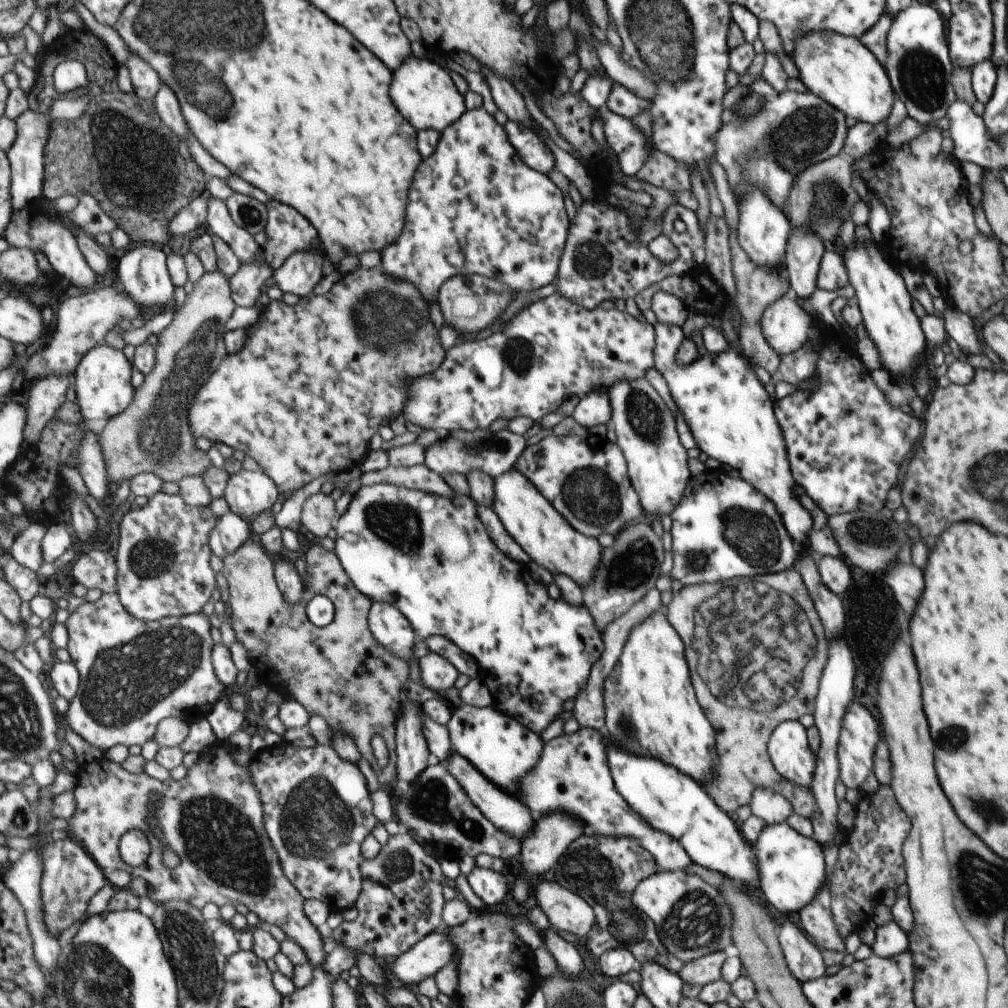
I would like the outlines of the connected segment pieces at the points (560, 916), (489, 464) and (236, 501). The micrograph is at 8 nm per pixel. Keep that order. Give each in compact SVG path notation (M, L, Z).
M542 879L533 886L532 894L554 928L570 932L580 941L595 930L594 910L578 894Z
M476 428L474 432L468 430L454 430L443 434L441 440L434 442L425 449L425 465L438 474L461 473L468 476L470 472L482 471L491 477L505 475L516 468L517 460L526 448L526 440L522 435L516 436L512 431L502 429L498 432Z
M266 470L240 471L233 475L225 498L231 510L244 518L254 518L271 511L282 492L276 480Z

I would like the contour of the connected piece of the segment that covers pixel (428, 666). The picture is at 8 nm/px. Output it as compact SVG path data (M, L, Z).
M436 653L419 658L419 667L420 682L424 687L437 692L452 688L460 674L456 665Z

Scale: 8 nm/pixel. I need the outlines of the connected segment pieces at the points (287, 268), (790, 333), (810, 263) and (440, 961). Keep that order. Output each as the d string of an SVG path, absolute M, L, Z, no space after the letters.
M298 252L284 267L276 270L275 284L283 292L291 292L303 298L314 295L314 288L324 278L324 254L322 252Z
M784 295L764 310L762 334L780 356L790 354L806 343L813 320L814 316L798 304L797 297Z
M793 230L788 237L786 271L791 287L802 300L810 298L816 290L821 258L827 248L827 244L808 230Z
M446 930L431 932L416 947L410 948L392 962L392 974L405 986L418 984L434 976L456 954Z

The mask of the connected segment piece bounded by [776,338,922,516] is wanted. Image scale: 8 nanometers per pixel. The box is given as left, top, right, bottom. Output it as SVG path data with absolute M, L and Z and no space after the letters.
M830 338L828 344L824 343L824 346L820 346L818 350L818 362L816 363L816 388L810 391L810 388L797 388L796 391L788 396L778 399L776 408L777 420L780 422L782 429L785 430L785 440L787 441L787 447L789 448L789 458L793 473L797 480L798 486L804 488L804 492L828 515L837 515L847 512L864 511L868 513L878 512L884 508L884 502L886 502L886 492L896 484L896 474L898 474L898 466L902 462L902 458L908 454L908 450L912 448L912 444L916 442L916 438L920 436L922 432L922 424L920 424L919 418L914 418L910 414L906 414L900 410L900 408L894 408L884 392L876 386L876 382L872 380L872 376L868 374L868 370L864 368L864 364L860 362L860 358L836 358L836 342L834 338Z

